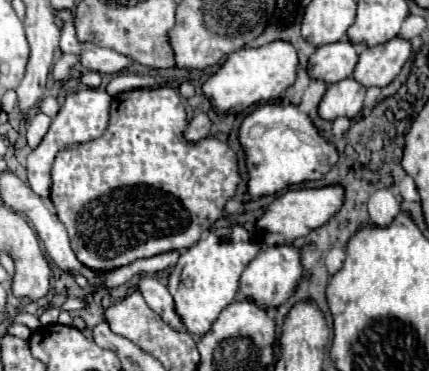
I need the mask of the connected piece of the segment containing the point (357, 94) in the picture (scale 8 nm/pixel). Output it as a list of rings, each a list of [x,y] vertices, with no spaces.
[[[346,78],[336,84],[330,84],[318,104],[318,116],[330,122],[340,116],[354,118],[362,110],[364,94],[366,88],[360,86],[354,78]]]

